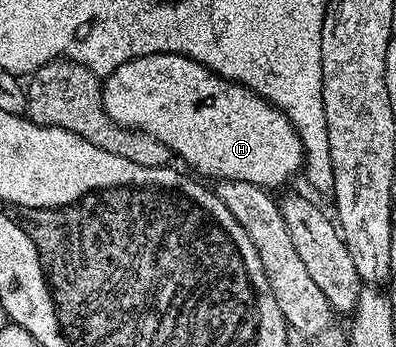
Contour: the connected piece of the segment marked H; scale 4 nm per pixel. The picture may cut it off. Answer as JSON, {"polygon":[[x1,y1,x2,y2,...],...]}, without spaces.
{"polygon":[[152,54,151,56,139,56,135,60,127,60,127,64,119,64,119,68,115,68,115,72,111,72,103,80,101,103,107,116,111,116,111,120,115,120,120,126,129,127,130,130,142,130,144,134,150,134,166,151,168,151,167,149,174,150,187,165,194,166,198,170,198,172,196,171,198,175,214,174,214,179,217,180,230,178,231,180,250,182,256,186,273,188,277,182,277,170,300,171,305,160,305,150,301,147,301,137,297,135,297,129,293,127,291,120,284,112,276,110,266,98,261,98,255,92,247,89,246,86,240,86,237,82,229,82,226,78,220,78,215,72,211,72,203,64,191,60,185,54]]}

